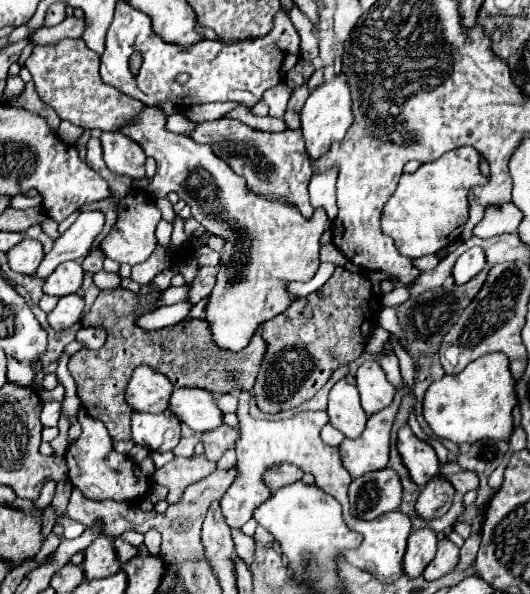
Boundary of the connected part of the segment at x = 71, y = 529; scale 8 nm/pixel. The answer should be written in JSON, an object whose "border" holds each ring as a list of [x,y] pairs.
{"border":[[[61,517],[59,523],[65,527],[65,535],[81,535],[85,531],[85,525],[81,525],[73,519],[67,519],[67,517]]]}

